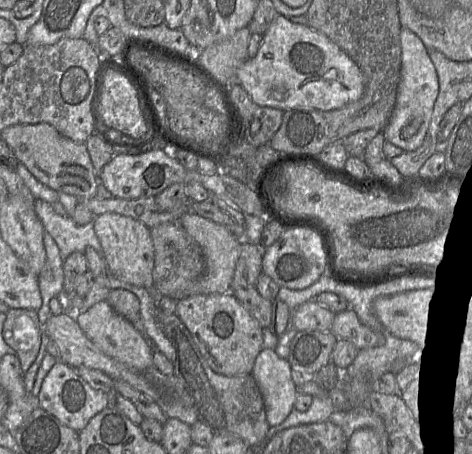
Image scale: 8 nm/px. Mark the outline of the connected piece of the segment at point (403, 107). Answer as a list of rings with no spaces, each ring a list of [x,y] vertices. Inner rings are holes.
[[[401,27],[400,44],[401,68],[396,101],[382,133],[387,142],[408,152],[419,148],[424,141],[438,95],[439,83],[436,69],[421,39],[409,29]]]

